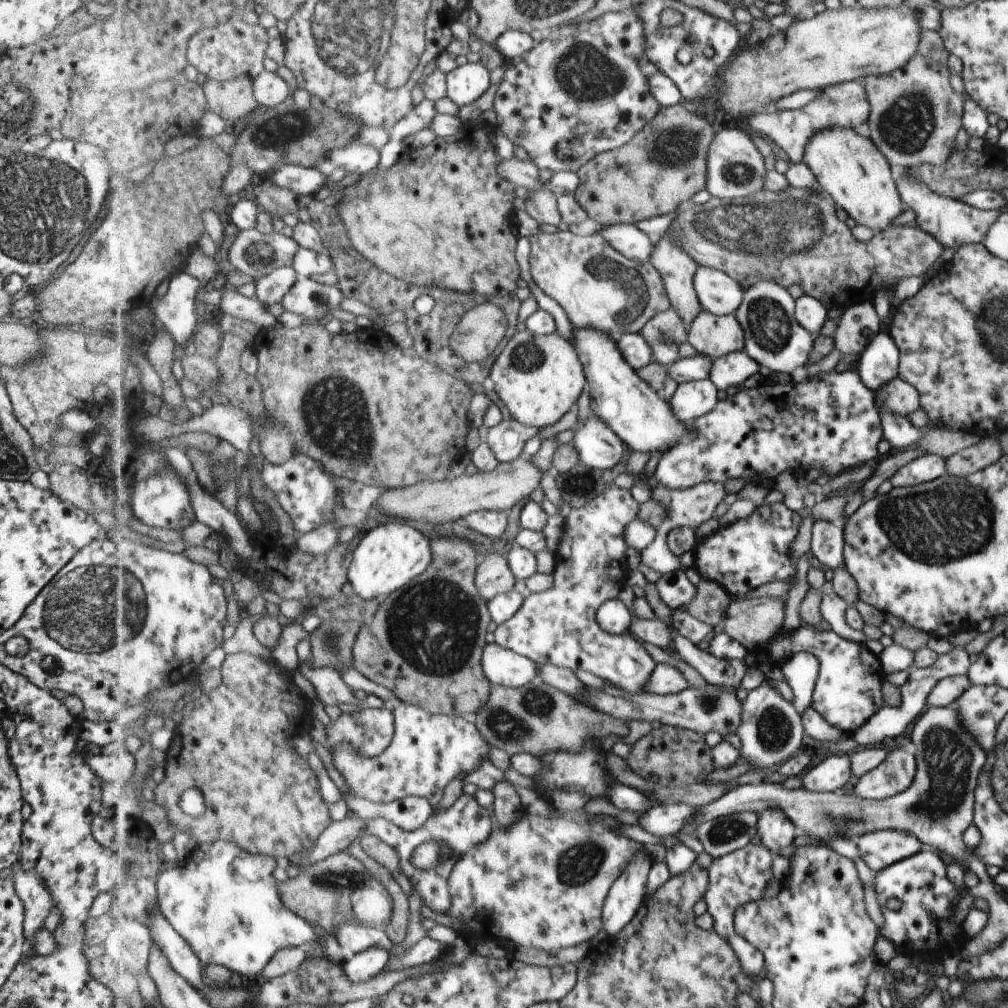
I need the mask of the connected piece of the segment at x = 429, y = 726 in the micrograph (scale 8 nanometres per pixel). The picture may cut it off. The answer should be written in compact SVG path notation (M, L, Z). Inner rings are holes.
M402 700L392 712L395 716L395 736L381 756L363 756L351 742L337 742L332 747L332 764L345 778L349 792L355 796L377 803L419 796L427 798L431 806L437 806L457 776L476 772L483 760L490 758L492 746L477 728L474 719L435 716L419 708L419 705Z

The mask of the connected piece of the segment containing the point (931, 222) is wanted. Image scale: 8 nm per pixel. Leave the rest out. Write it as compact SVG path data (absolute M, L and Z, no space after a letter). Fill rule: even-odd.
M898 169L895 178L899 199L907 204L907 209L915 212L915 223L925 233L930 233L943 249L957 248L962 245L981 243L987 228L999 216L999 210L979 210L959 200L943 197L931 192L923 182L917 182L909 172Z

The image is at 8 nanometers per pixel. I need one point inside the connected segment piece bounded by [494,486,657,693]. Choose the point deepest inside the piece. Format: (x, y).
(559, 626)

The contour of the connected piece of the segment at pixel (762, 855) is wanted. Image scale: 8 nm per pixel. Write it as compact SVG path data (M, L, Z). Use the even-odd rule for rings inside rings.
M749 844L725 857L715 859L709 870L709 888L704 900L708 908L707 912L714 920L713 930L729 940L749 976L759 977L759 974L766 969L766 960L763 953L737 933L735 916L741 906L749 902L759 902L765 898L765 886L774 879L773 870L771 870L774 857L763 845Z

